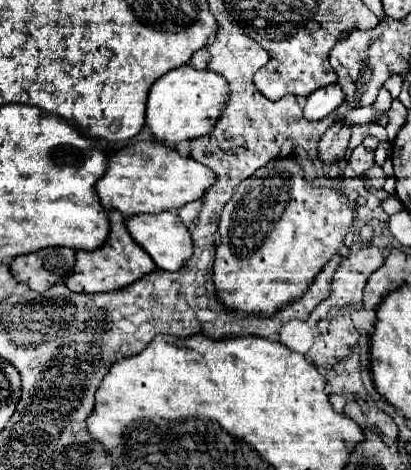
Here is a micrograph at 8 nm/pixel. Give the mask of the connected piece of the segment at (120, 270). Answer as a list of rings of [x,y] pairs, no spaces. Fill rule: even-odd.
[[[116,210],[108,212],[108,220],[110,220],[110,234],[106,238],[106,242],[88,252],[88,250],[78,250],[76,252],[76,264],[74,264],[74,272],[70,274],[70,278],[66,278],[66,286],[72,292],[110,292],[110,290],[118,290],[124,288],[128,284],[132,284],[134,280],[142,278],[144,274],[156,270],[154,262],[150,260],[150,256],[130,238],[128,230],[126,230],[126,220],[122,214],[118,214]]]

